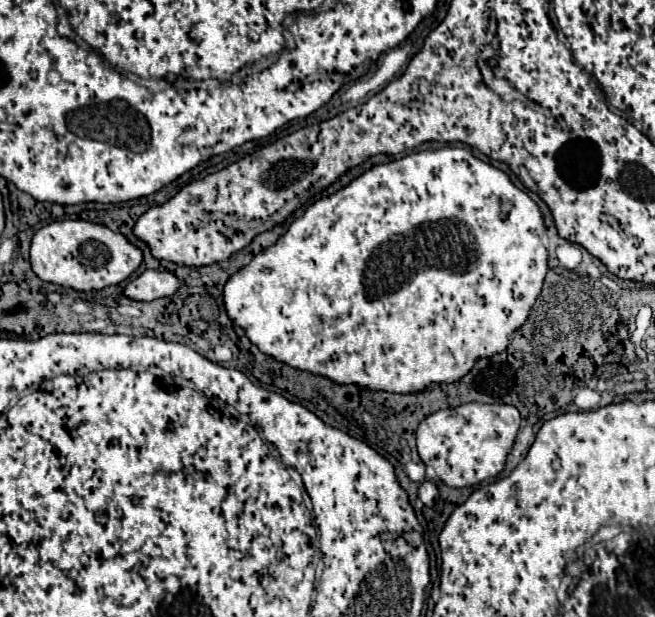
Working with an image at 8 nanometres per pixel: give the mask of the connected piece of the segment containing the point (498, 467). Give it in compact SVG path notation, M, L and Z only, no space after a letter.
M463 404L439 410L427 416L416 430L417 452L425 466L431 466L439 480L451 488L465 488L495 478L503 468L507 454L519 432L521 416L507 404Z

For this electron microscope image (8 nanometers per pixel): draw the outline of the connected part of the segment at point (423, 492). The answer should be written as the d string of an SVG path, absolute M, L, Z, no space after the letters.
M429 480L421 482L421 486L419 486L419 498L421 498L421 502L423 502L427 508L431 508L431 506L437 502L437 498L439 498L437 486L435 486L433 482L429 482Z

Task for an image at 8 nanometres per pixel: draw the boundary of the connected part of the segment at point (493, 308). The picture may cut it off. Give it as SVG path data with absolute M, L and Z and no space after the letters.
M445 146L439 150L421 150L385 164L375 164L341 190L313 202L273 246L261 250L245 268L229 276L223 286L223 304L227 316L245 330L251 344L291 368L325 376L335 384L355 384L365 390L383 390L393 394L417 394L431 384L459 382L479 358L501 354L509 346L511 336L525 324L537 296L541 294L541 286L549 270L549 254L543 244L543 236L545 224L539 206L529 194L511 182L507 172L479 160L469 148Z

